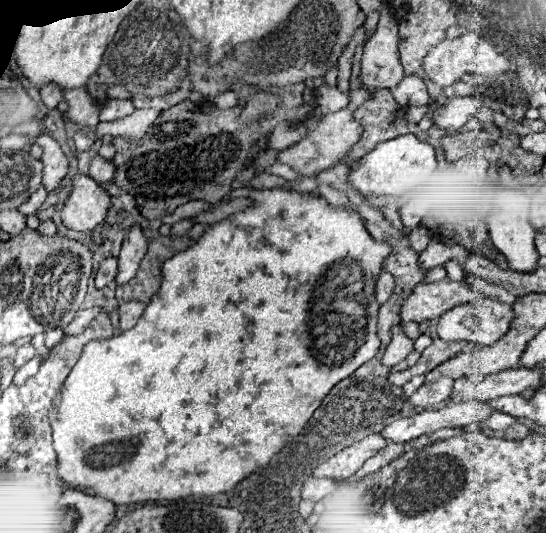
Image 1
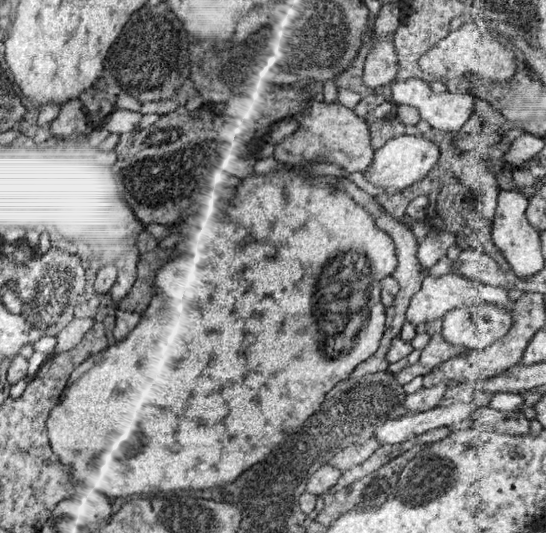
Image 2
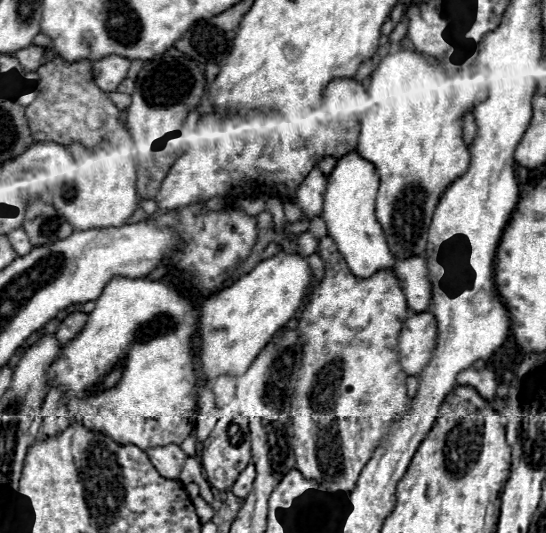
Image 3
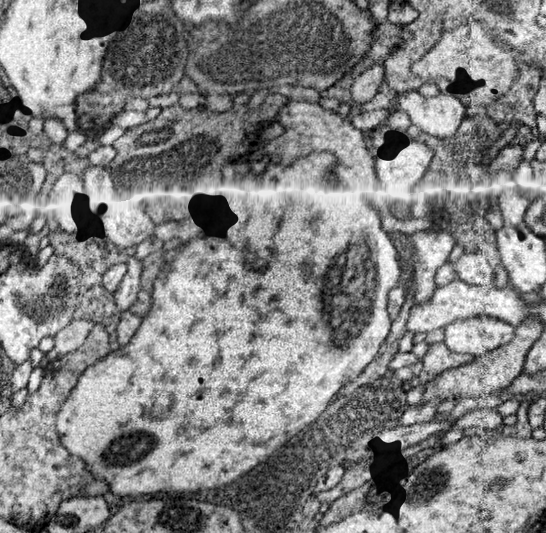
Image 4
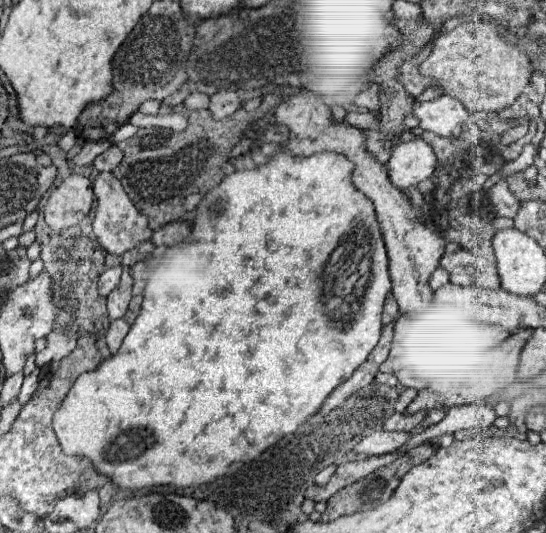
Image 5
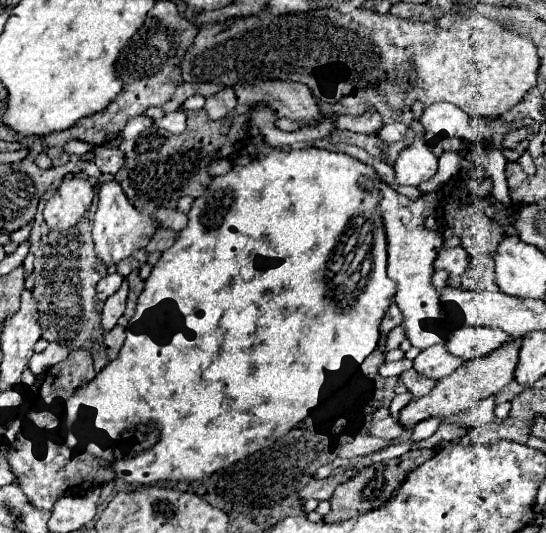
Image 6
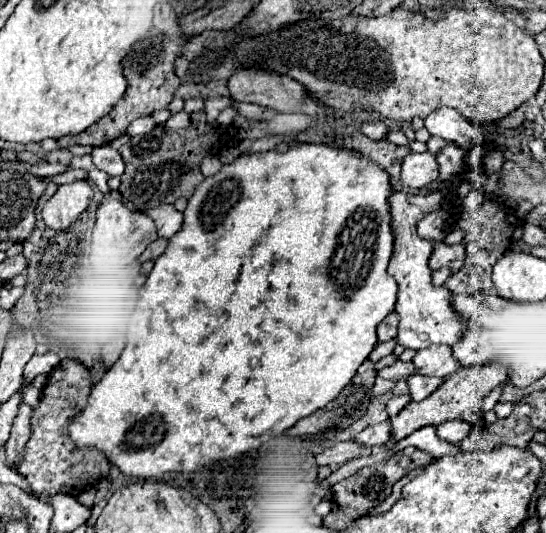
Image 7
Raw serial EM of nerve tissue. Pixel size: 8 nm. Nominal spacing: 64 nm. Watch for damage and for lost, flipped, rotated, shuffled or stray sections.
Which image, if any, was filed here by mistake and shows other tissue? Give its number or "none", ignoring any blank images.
3

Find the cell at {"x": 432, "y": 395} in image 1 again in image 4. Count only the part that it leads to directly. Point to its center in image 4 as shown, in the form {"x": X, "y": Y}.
{"x": 419, "y": 413}

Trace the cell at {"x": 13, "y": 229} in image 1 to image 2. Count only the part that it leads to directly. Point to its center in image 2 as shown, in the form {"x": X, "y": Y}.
{"x": 14, "y": 235}

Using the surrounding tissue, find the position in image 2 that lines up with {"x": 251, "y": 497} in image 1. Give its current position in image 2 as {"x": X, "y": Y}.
{"x": 253, "y": 493}

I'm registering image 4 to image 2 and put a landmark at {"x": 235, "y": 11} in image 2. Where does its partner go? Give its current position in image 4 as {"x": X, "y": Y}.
{"x": 231, "y": 7}

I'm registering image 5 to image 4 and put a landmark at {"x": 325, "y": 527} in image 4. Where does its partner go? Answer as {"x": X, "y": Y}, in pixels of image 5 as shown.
{"x": 319, "y": 527}

